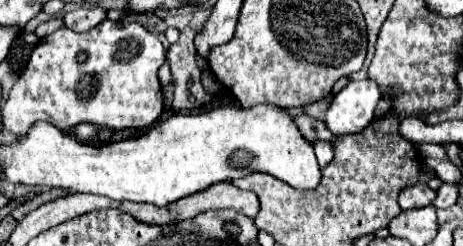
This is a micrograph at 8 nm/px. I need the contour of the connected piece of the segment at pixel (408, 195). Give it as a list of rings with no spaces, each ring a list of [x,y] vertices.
[[[416,183],[416,185],[408,185],[406,189],[400,191],[398,203],[402,209],[416,209],[416,207],[430,205],[434,199],[436,199],[436,191],[432,191],[424,183]]]

